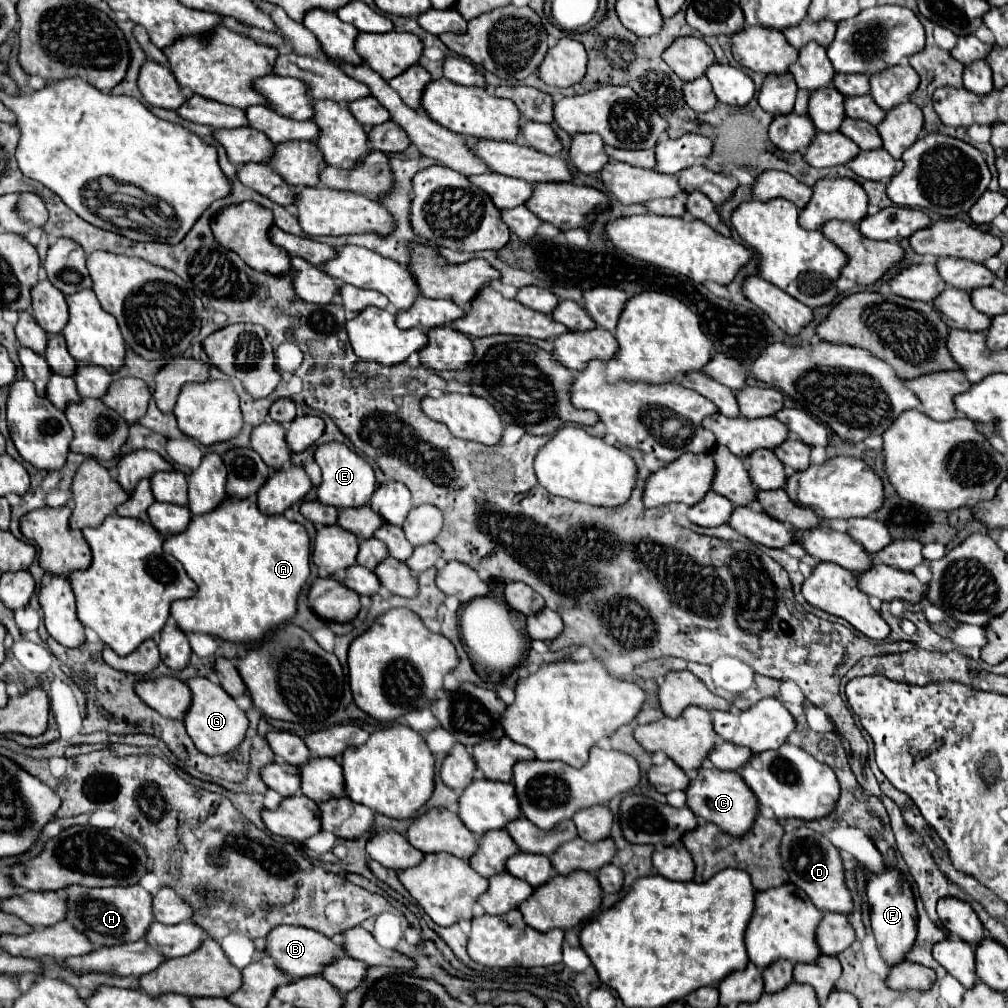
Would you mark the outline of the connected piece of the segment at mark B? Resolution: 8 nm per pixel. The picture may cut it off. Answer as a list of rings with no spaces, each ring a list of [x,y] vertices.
[[[277,926],[267,934],[267,944],[265,944],[265,954],[275,962],[275,966],[281,972],[287,972],[287,976],[291,978],[301,978],[301,976],[315,976],[323,970],[325,964],[329,964],[331,960],[335,960],[341,952],[339,946],[335,942],[331,942],[331,938],[309,930],[309,928],[301,928],[301,926]]]

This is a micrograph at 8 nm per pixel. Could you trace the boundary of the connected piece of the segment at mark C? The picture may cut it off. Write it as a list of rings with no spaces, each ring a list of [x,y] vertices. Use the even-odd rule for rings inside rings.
[[[701,768],[699,776],[691,780],[685,794],[687,794],[687,806],[695,812],[695,816],[719,826],[723,832],[735,838],[745,836],[753,828],[755,818],[759,816],[759,800],[751,792],[751,788],[743,784],[743,778],[737,772]]]

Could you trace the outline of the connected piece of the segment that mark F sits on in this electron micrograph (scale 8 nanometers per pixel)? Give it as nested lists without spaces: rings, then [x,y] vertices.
[[[893,868],[885,870],[883,874],[873,874],[867,880],[867,900],[871,908],[871,926],[877,940],[877,948],[881,958],[887,962],[889,968],[903,962],[907,952],[911,952],[915,940],[917,940],[917,908],[915,898],[905,882],[905,878]]]

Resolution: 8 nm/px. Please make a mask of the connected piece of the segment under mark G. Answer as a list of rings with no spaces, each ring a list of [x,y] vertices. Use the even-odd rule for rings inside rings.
[[[191,678],[191,680],[187,680],[187,686],[193,692],[193,704],[191,704],[189,712],[185,714],[183,722],[185,722],[187,734],[195,742],[197,750],[207,756],[227,754],[227,752],[235,750],[247,734],[247,728],[249,728],[247,714],[235,704],[235,700],[219,684],[213,684],[207,678]]]

